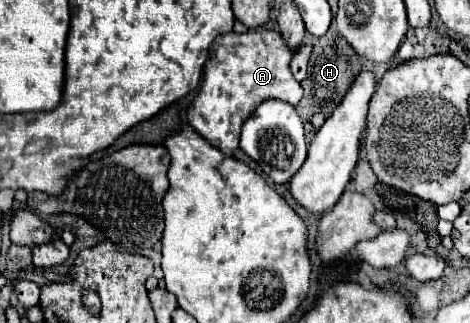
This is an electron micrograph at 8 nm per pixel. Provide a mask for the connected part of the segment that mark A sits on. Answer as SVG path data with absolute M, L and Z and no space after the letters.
M268 28L248 30L246 34L228 32L218 36L212 42L210 56L204 66L200 92L186 110L190 126L222 154L234 156L240 148L238 136L242 132L242 124L254 108L258 108L258 104L264 100L282 100L296 106L302 100L302 86L290 72L292 58L294 52L284 46L282 34Z

